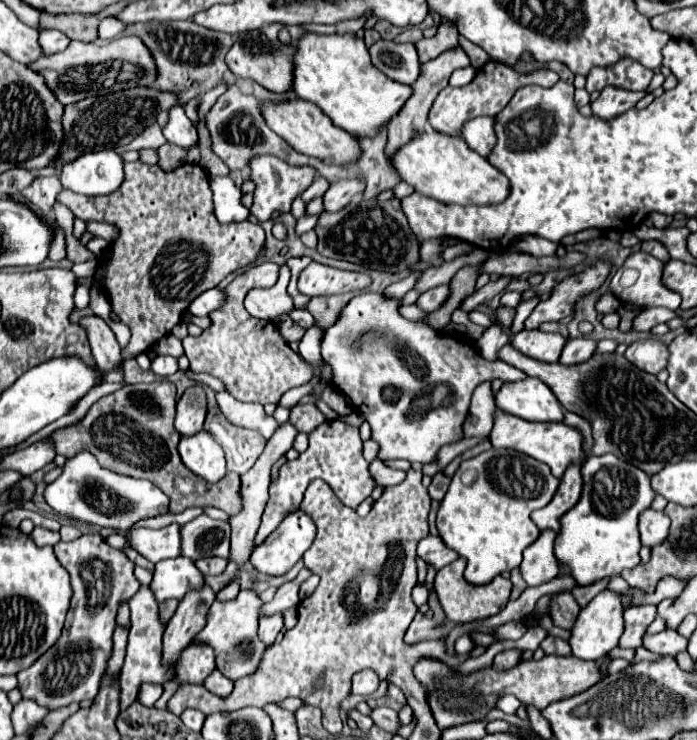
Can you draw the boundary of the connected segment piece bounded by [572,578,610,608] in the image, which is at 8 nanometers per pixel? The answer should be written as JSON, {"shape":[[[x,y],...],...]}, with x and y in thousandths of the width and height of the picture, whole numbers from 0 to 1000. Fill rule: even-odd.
{"shape":[[[864,781],[864,784],[855,784],[852,789],[844,789],[844,792],[826,792],[821,797],[821,803],[824,803],[826,814],[838,822],[858,800],[864,800],[872,792],[872,786],[875,786],[875,781]]]}

